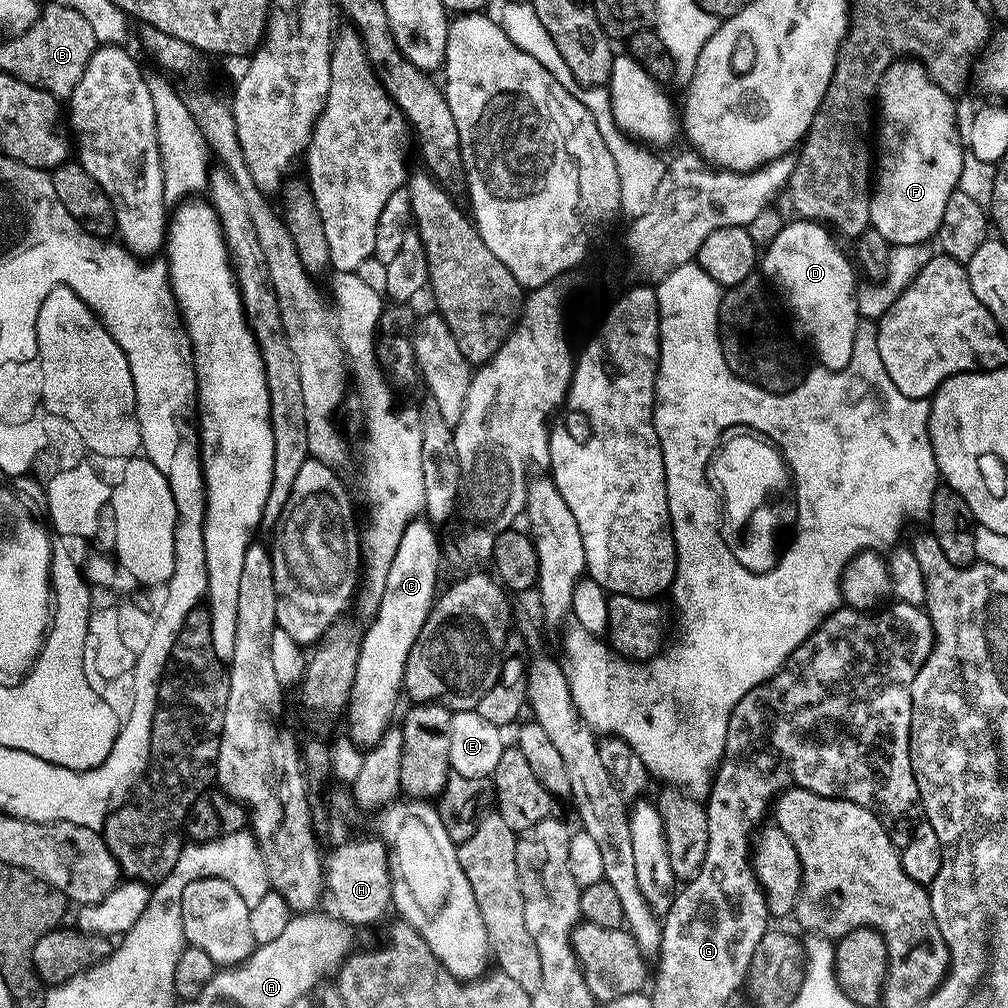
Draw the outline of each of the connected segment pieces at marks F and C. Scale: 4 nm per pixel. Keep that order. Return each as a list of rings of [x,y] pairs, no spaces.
[[[905,58],[903,60],[895,60],[893,64],[886,70],[886,74],[882,74],[882,78],[880,79],[880,85],[876,87],[876,94],[878,97],[878,132],[880,128],[880,152],[878,148],[878,155],[874,160],[874,187],[872,190],[872,197],[870,198],[870,226],[874,230],[878,230],[878,234],[882,234],[882,238],[886,238],[888,240],[889,245],[901,245],[901,244],[923,244],[925,242],[930,241],[929,239],[932,236],[935,237],[940,230],[940,223],[942,222],[942,214],[946,210],[946,202],[950,202],[950,194],[952,192],[957,191],[958,185],[960,183],[960,175],[962,174],[962,162],[964,161],[966,155],[965,145],[962,143],[962,132],[956,129],[956,108],[952,105],[953,97],[946,90],[942,90],[942,86],[938,86],[935,80],[932,79],[931,76],[928,75],[927,68],[924,67],[923,64],[920,63],[919,59],[916,58]]]
[[[417,518],[408,523],[398,542],[394,562],[390,562],[390,570],[386,574],[384,593],[374,613],[376,621],[362,632],[350,701],[346,706],[346,735],[364,750],[372,748],[390,727],[391,720],[388,719],[396,712],[396,699],[402,696],[408,651],[414,646],[416,635],[422,630],[426,618],[432,613],[432,605],[438,599],[436,575],[440,572],[442,542],[436,538],[435,531],[437,529],[427,518]]]

